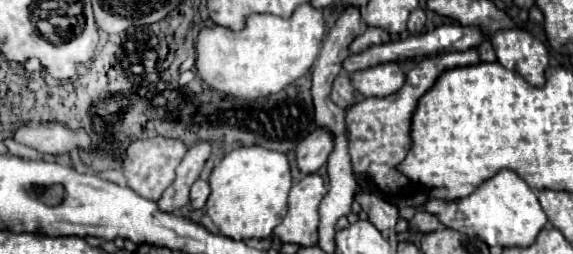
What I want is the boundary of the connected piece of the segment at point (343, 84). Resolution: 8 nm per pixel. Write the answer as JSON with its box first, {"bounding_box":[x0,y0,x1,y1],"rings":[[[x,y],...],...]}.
{"bounding_box":[330,73,354,109],"rings":[[[342,73],[342,75],[338,75],[338,77],[334,79],[330,99],[332,99],[338,107],[342,107],[342,109],[346,109],[346,107],[350,107],[350,105],[354,103],[354,87],[352,87],[352,83],[350,83],[350,75],[344,75],[344,73]]]}

